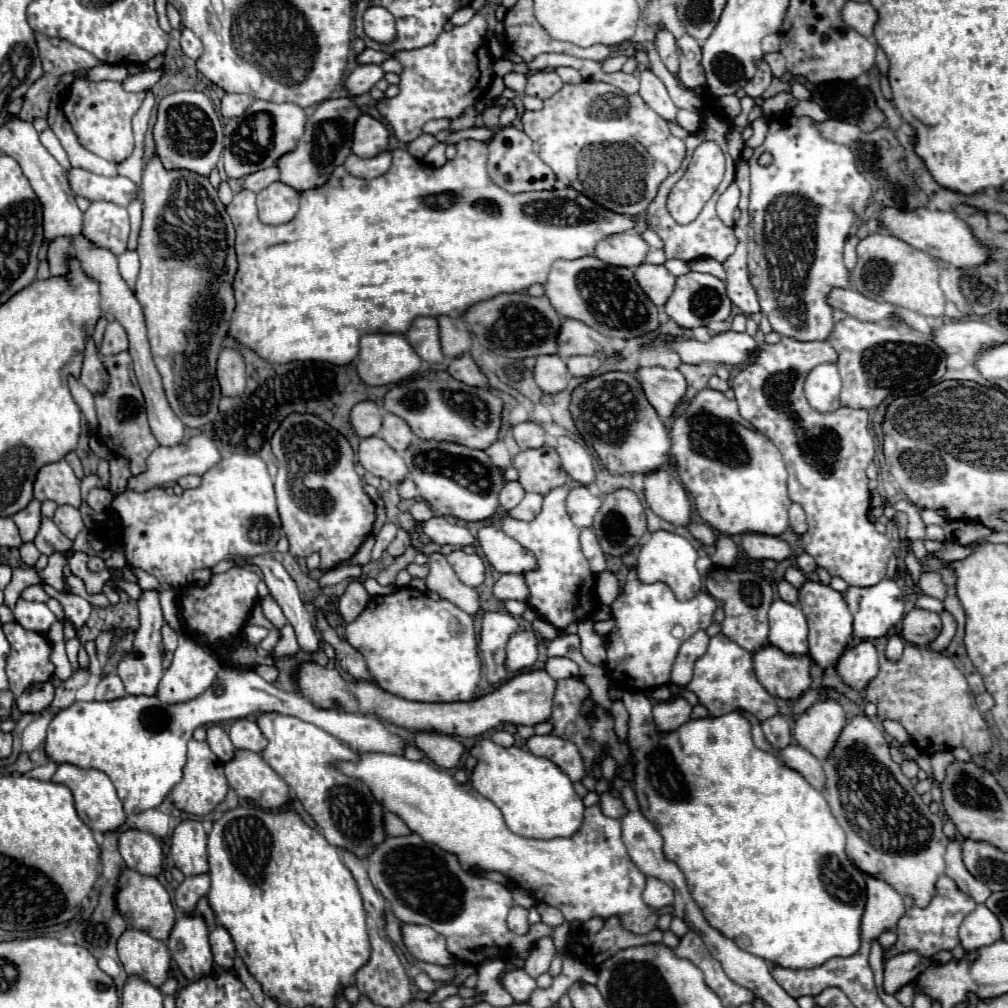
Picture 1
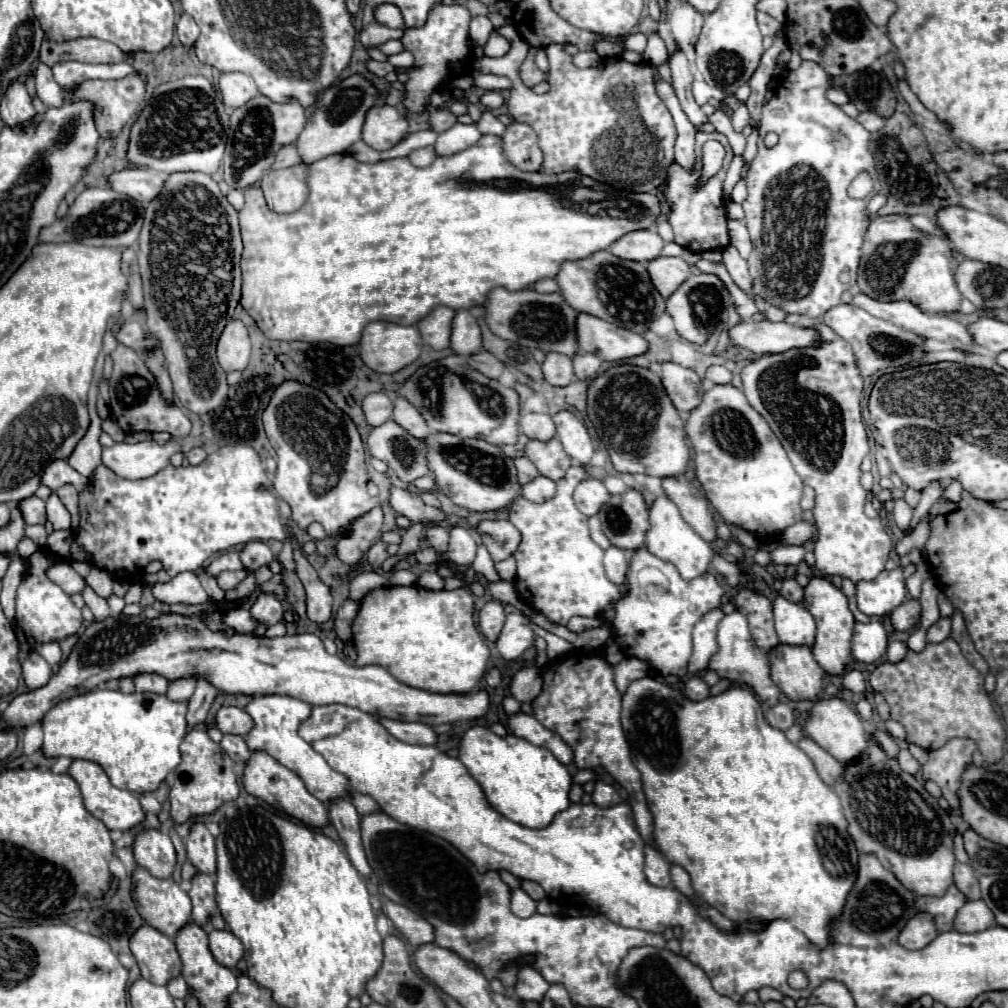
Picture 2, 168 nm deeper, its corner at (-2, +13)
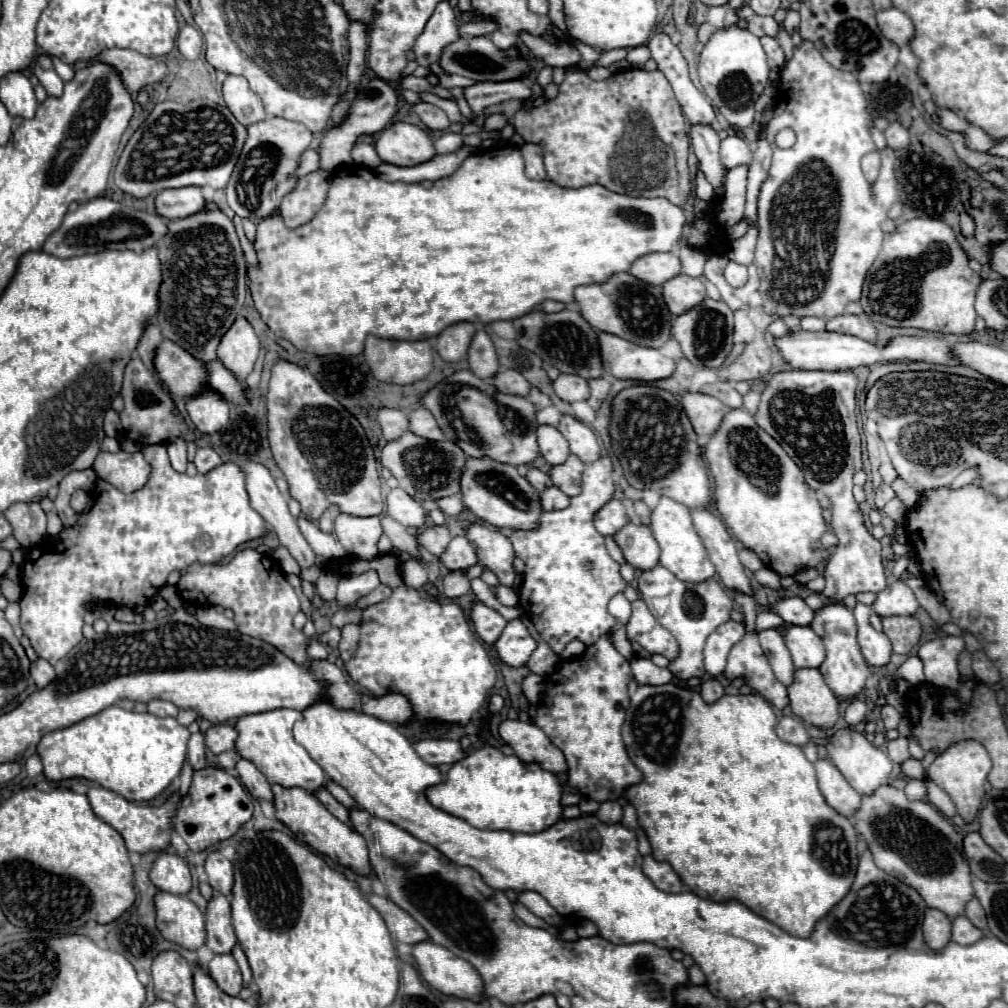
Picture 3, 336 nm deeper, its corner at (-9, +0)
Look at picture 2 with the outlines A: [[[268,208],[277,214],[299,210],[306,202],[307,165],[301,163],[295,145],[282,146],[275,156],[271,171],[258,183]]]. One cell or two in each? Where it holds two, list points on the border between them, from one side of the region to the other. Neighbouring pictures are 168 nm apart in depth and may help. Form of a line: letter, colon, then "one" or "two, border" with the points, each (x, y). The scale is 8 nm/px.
A: two, border (301, 163), (286, 167), (271, 170)

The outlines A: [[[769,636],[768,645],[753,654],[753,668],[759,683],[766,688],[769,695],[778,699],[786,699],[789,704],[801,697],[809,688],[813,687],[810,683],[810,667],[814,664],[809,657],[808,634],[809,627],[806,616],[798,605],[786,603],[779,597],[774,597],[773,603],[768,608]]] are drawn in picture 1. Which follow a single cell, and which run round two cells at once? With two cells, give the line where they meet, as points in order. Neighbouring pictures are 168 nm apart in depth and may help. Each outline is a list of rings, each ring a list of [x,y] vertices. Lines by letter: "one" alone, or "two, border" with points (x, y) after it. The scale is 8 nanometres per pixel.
A: two, border (769, 644), (777, 646), (788, 654), (808, 654)

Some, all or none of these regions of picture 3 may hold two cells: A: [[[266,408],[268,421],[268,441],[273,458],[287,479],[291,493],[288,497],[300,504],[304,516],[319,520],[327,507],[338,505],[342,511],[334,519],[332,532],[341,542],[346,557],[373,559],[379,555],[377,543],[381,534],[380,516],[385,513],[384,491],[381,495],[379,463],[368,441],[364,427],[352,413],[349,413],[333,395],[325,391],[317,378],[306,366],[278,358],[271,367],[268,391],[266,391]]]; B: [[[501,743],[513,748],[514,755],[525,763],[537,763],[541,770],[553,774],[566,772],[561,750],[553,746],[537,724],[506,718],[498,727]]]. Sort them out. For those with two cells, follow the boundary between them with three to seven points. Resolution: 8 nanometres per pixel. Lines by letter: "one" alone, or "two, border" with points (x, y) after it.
A: two, border (342, 512), (361, 515), (379, 516)
B: one

